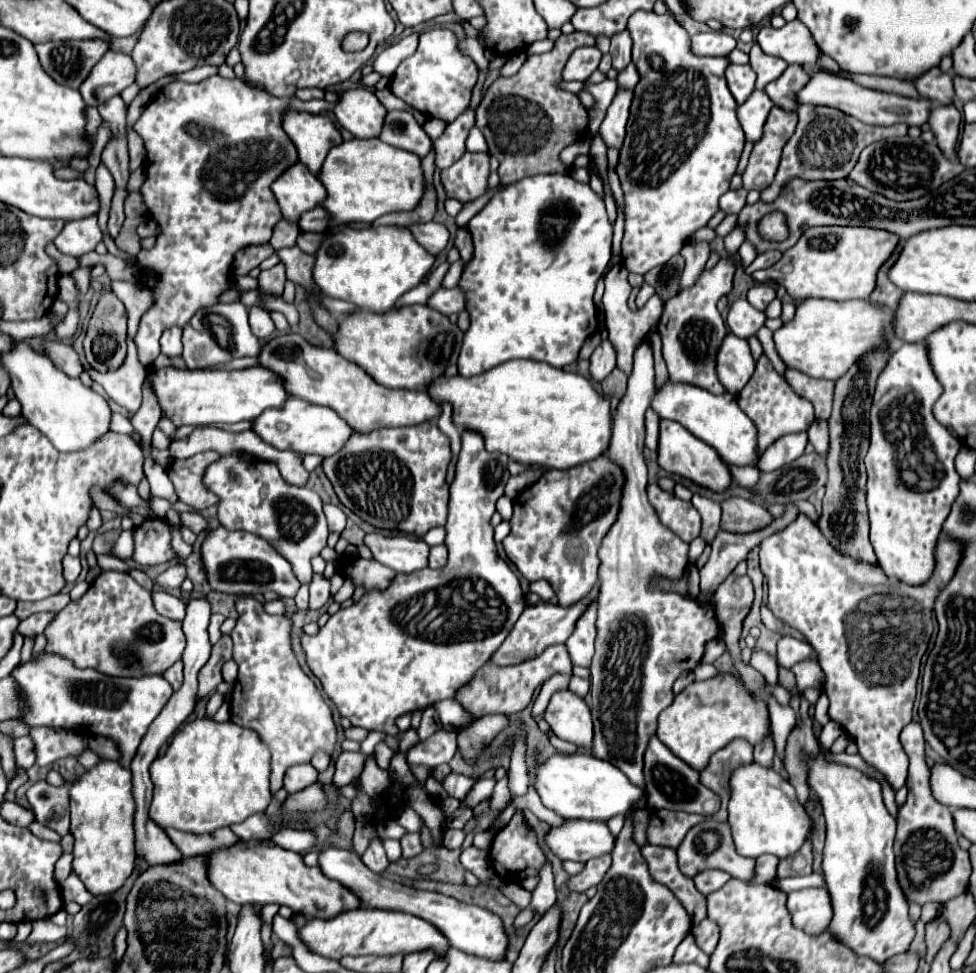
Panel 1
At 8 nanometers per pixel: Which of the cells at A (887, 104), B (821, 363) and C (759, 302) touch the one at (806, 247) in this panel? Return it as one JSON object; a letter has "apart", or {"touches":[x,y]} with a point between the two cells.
{"A":"apart","B":{"touches":[835,300]},"C":{"touches":[766,283]}}

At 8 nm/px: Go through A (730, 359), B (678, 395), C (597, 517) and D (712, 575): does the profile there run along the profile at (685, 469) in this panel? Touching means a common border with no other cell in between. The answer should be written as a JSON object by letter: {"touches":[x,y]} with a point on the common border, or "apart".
{"A":"apart","B":{"touches":[698,438]},"C":"apart","D":"apart"}

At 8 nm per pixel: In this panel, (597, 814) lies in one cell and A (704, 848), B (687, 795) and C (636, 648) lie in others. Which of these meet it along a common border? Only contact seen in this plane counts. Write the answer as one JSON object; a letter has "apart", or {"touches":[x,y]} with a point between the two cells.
{"A":"apart","B":{"touches":[646,795]},"C":{"touches":[618,768]}}

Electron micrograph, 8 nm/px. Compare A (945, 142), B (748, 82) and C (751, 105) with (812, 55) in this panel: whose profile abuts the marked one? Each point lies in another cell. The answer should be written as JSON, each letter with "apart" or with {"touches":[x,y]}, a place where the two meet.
{"A":"apart","B":"apart","C":"apart"}

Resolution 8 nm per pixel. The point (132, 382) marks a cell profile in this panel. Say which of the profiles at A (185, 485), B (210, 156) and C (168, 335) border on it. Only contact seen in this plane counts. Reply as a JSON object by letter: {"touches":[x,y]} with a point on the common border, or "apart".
{"A":"apart","B":{"touches":[137,355]},"C":"apart"}

